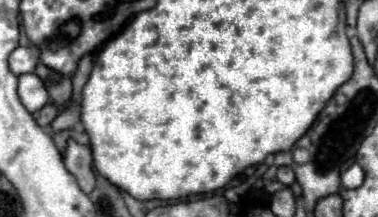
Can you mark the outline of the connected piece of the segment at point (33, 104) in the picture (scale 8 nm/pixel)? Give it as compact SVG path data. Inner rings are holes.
M22 74L18 84L18 96L28 112L38 112L48 104L48 92L36 74Z

